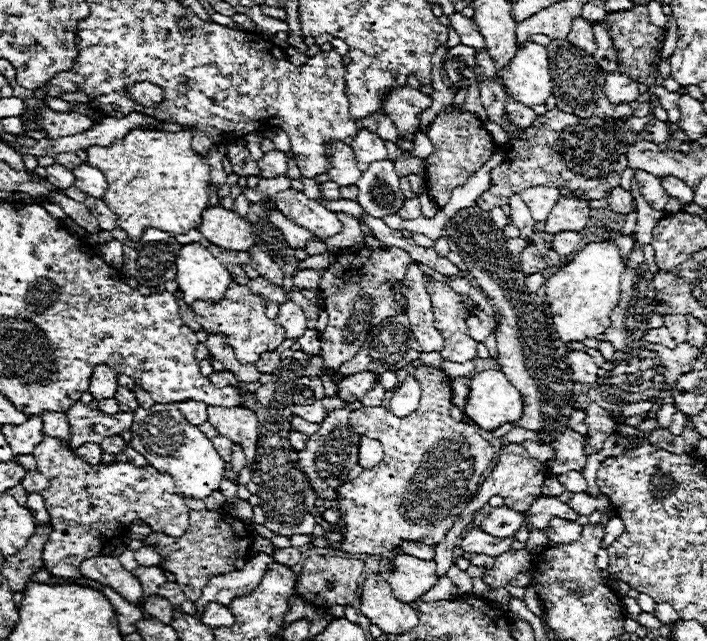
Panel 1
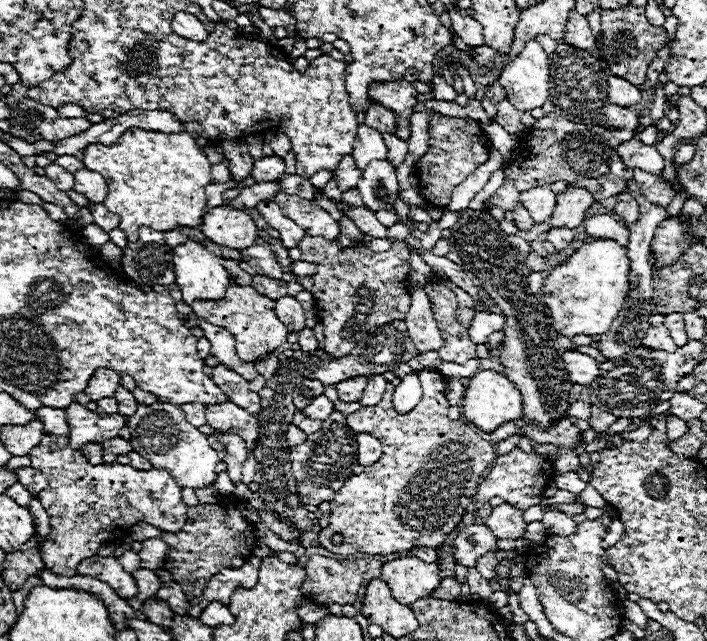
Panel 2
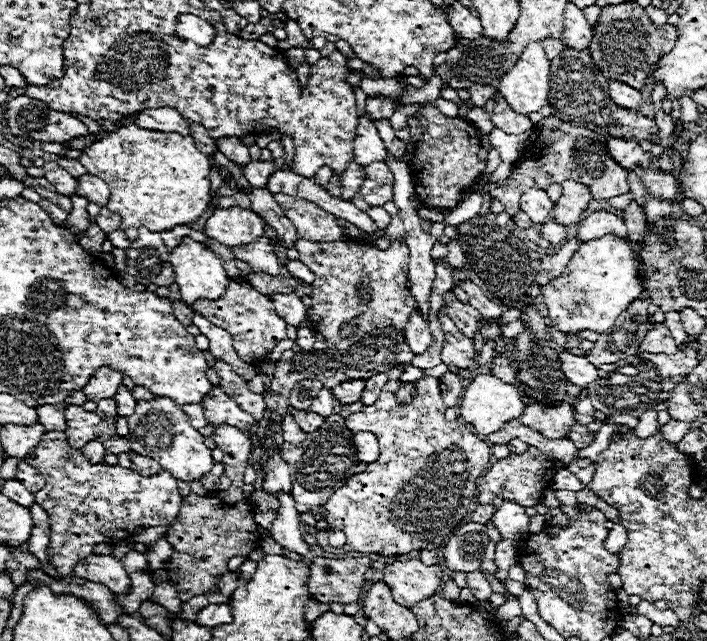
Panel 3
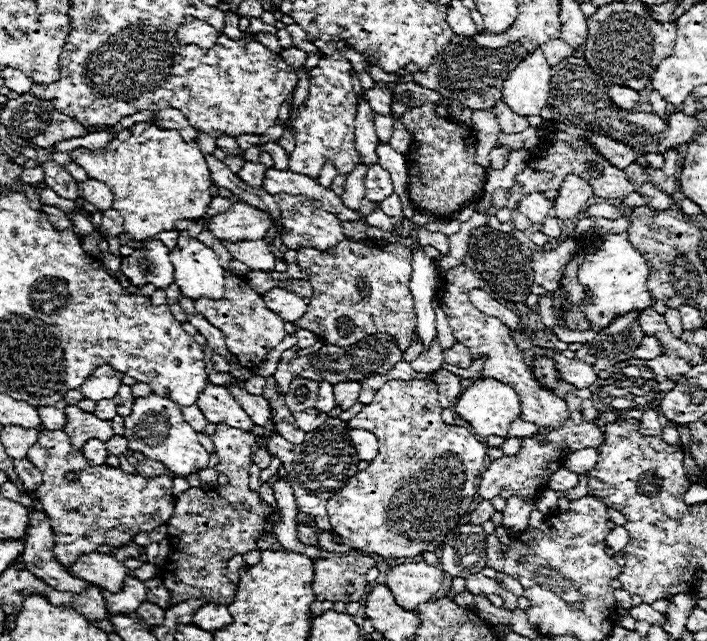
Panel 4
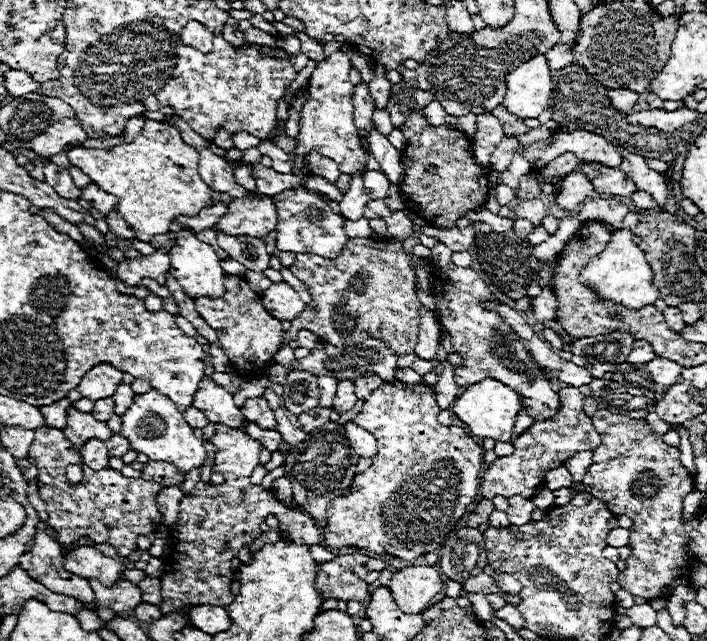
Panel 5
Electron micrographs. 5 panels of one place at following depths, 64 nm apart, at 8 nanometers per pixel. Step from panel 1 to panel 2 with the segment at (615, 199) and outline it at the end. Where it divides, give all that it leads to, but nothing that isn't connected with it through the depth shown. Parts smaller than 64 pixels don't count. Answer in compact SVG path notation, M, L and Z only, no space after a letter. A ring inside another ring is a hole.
M620 192L618 194L618 202L614 206L614 212L628 222L628 226L632 226L638 220L638 204L636 200L630 196L630 192Z

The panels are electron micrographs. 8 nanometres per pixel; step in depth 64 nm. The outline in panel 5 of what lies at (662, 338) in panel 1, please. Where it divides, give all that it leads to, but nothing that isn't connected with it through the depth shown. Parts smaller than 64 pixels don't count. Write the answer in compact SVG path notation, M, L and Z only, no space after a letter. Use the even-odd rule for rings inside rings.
M638 340L638 342L634 344L634 350L632 350L630 356L628 356L628 362L630 362L630 364L646 364L646 362L650 362L652 358L656 358L656 352L654 352L652 344L646 342L646 340Z

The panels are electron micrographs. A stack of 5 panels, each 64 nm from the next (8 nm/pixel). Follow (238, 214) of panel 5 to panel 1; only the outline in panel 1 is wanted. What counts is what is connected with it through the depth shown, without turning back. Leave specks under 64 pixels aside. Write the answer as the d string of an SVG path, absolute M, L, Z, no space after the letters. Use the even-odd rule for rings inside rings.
M222 206L204 210L198 230L208 242L230 252L246 252L250 246L254 246L250 222Z

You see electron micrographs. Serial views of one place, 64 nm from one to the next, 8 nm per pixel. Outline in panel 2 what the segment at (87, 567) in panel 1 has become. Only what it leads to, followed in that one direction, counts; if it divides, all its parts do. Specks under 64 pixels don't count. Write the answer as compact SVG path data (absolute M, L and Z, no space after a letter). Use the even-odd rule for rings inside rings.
M92 556L86 558L78 564L78 574L80 576L92 576L98 578L100 582L106 582L108 586L114 586L122 598L134 598L138 594L136 580L132 574L128 574L116 558L102 558L102 556Z

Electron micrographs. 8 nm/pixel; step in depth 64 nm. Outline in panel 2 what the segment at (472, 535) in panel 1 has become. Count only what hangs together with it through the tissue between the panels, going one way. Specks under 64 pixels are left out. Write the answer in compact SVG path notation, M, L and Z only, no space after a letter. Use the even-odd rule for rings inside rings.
M472 524L472 526L460 528L454 534L452 548L454 548L456 562L460 562L468 568L474 568L476 560L480 556L484 556L486 552L498 552L496 536L482 524Z

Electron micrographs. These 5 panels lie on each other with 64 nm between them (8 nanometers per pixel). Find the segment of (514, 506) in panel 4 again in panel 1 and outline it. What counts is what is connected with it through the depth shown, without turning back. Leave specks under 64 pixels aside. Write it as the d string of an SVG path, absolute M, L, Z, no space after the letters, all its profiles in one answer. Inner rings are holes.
M502 506L494 508L492 514L486 516L478 528L494 538L508 538L514 536L520 530L520 526L522 526L522 514Z

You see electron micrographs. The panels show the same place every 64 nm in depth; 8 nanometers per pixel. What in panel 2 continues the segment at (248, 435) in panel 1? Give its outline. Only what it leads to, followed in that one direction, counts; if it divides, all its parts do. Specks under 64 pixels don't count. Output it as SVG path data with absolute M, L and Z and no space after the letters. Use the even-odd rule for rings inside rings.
M226 402L226 404L216 404L216 406L208 406L206 408L206 418L208 424L220 432L232 432L236 436L240 436L246 442L248 452L252 450L256 438L258 438L258 420L256 416L252 416L250 412L246 412L244 408Z

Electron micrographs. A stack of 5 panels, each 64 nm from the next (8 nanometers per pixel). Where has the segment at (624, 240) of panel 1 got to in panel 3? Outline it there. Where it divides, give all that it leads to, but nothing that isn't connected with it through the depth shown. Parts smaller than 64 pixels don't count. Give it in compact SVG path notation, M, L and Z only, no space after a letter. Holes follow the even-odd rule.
M594 212L588 218L584 218L578 226L580 226L580 230L578 230L580 242L596 240L596 238L606 236L606 234L614 234L614 236L624 238L624 240L628 238L628 232L626 232L622 218L616 214L610 214L610 212Z

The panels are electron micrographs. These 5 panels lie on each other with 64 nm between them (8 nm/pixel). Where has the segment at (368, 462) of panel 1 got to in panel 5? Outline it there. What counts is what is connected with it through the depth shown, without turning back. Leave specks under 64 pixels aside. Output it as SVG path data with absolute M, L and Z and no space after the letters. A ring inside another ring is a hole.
M348 422L344 428L346 428L346 436L350 438L350 446L354 446L354 452L360 458L374 458L376 456L378 442L376 442L374 434L370 434L368 430L364 430L360 426L354 426L354 422Z

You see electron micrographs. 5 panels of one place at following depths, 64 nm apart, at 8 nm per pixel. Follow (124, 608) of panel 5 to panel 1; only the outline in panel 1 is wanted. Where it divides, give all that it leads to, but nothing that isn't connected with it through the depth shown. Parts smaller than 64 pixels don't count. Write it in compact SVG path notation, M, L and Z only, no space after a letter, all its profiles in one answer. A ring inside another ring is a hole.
M138 566L132 574L142 582L144 596L158 594L158 588L166 582L164 570L160 566Z

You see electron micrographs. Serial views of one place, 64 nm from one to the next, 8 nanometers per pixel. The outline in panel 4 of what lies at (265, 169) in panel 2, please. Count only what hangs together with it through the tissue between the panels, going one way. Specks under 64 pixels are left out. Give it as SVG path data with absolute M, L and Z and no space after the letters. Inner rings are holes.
M244 162L242 170L238 172L238 178L240 178L242 182L246 182L248 186L258 186L258 188L260 188L266 170L268 170L268 166L264 166L264 164L260 164L260 162Z

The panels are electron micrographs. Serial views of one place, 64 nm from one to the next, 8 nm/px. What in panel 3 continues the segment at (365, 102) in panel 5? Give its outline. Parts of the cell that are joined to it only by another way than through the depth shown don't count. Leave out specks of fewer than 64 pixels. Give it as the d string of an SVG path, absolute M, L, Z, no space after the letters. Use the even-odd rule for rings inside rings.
M366 114L358 120L356 138L354 138L354 162L360 166L368 166L374 160L386 158L386 146L378 136L378 130Z

